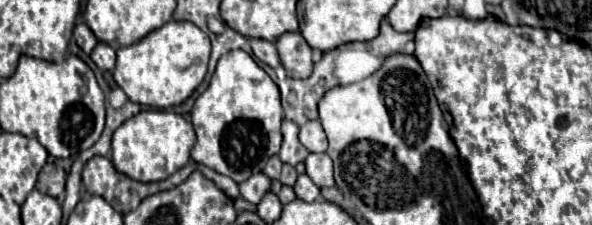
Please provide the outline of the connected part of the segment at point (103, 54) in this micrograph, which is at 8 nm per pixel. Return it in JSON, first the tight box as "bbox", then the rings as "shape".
{"bbox":[90,42,116,72],"shape":[[[100,42],[100,44],[92,50],[90,58],[92,58],[92,62],[94,62],[102,72],[108,72],[108,70],[112,72],[114,66],[116,66],[116,52],[114,52],[108,44],[104,44],[104,42]]]}

